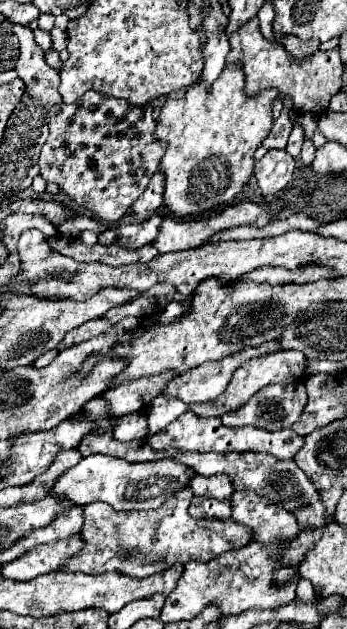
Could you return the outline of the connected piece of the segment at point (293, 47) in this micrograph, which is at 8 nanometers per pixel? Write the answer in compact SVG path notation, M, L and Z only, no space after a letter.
M275 33L275 39L277 39L295 59L305 59L307 55L311 55L311 53L317 51L317 47L319 47L319 41L307 39L305 43L301 43L301 39L297 39L297 37L293 37L293 35L277 35L277 33Z

